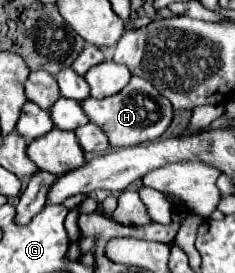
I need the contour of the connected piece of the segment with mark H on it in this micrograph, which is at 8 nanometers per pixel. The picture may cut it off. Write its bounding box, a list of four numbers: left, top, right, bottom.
[80,77,174,147]

